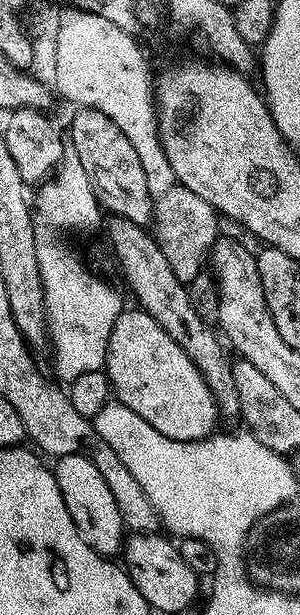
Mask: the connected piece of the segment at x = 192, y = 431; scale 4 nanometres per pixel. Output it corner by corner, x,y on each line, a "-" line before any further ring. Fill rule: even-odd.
127,310
127,318
131,318
133,324
131,356
127,358
123,352
113,352
113,360
107,360
105,369
118,403
129,406
133,414
141,414
141,418
145,418
153,430
165,434
165,438
173,438
177,442
197,442
214,437
217,432
215,427
221,424
219,407
197,366
189,362
189,354
185,354
185,350
181,350
181,346
177,346
177,342
173,342
173,338
169,338
169,334
165,334
152,317
143,318
142,310

